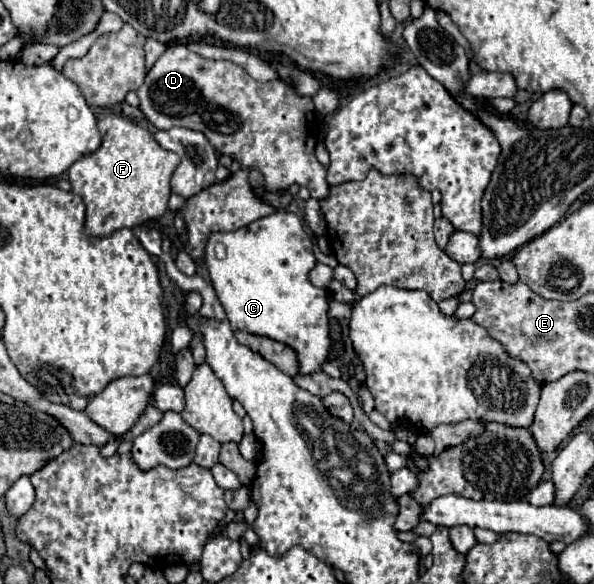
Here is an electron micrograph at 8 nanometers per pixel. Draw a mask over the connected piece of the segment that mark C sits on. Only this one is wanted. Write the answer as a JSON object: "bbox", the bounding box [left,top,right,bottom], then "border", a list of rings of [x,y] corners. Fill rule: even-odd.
{"bbox":[204,211,330,375],"border":[[[276,211],[268,217],[262,217],[238,231],[230,233],[212,233],[206,245],[204,265],[208,267],[214,291],[228,315],[232,329],[248,331],[254,335],[262,335],[274,341],[280,341],[292,347],[298,355],[300,375],[312,375],[322,371],[322,363],[330,353],[330,323],[328,323],[328,291],[314,287],[308,279],[308,273],[316,265],[316,257],[312,253],[312,241],[302,227],[302,221],[288,211]]]}

